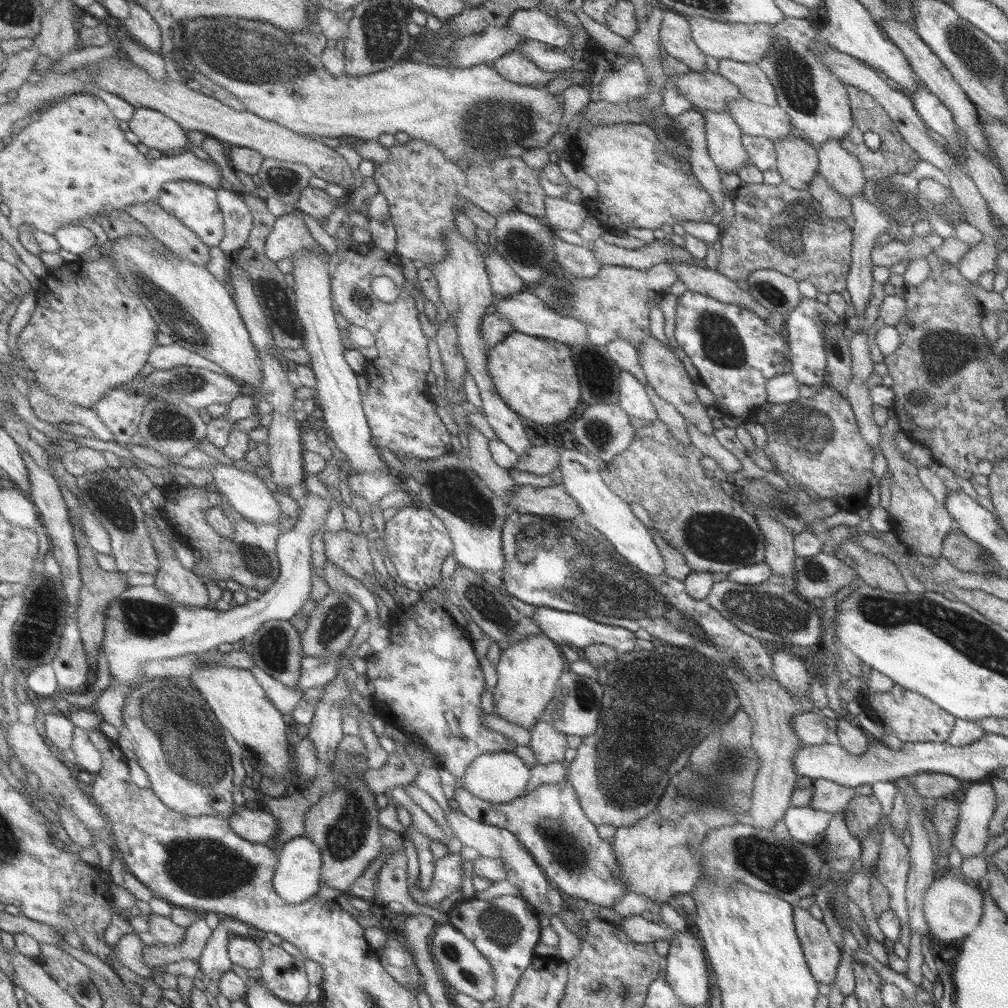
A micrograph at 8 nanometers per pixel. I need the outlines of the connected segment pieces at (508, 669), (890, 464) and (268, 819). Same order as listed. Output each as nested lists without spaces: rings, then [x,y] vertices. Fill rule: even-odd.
[[[542,633],[534,634],[508,645],[500,652],[499,660],[494,665],[497,679],[491,692],[495,714],[505,722],[529,731],[554,698],[555,683],[565,666],[559,646]]]
[[[893,433],[891,440],[884,440],[879,436],[879,450],[887,461],[886,470],[889,480],[889,506],[886,511],[889,514],[893,534],[901,540],[901,544],[909,546],[921,556],[930,556],[937,559],[940,556],[943,539],[954,527],[951,516],[947,514],[943,505],[929,494],[929,491],[920,483],[916,467],[910,466],[900,451],[895,448],[897,433]]]
[[[238,808],[230,818],[231,828],[245,840],[265,844],[269,842],[278,829],[277,819],[265,808],[251,810]]]

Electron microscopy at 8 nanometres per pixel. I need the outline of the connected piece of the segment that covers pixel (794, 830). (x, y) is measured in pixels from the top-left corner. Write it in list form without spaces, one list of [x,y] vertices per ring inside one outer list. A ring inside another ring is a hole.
[[[789,807],[782,816],[788,836],[799,842],[815,843],[825,830],[831,814],[811,807]]]

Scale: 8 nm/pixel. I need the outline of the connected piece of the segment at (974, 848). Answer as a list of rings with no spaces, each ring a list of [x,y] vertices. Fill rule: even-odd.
[[[976,782],[965,790],[965,797],[959,804],[958,822],[954,826],[951,847],[962,858],[977,856],[990,839],[987,825],[993,816],[995,795],[989,782]]]

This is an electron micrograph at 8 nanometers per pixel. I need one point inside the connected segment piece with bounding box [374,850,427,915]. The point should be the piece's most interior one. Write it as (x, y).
(393, 885)

